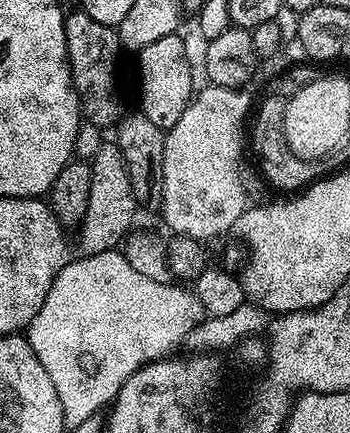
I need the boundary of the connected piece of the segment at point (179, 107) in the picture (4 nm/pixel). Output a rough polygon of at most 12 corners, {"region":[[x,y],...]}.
{"region":[[180,33],[139,51],[141,106],[166,132],[195,97]]}

